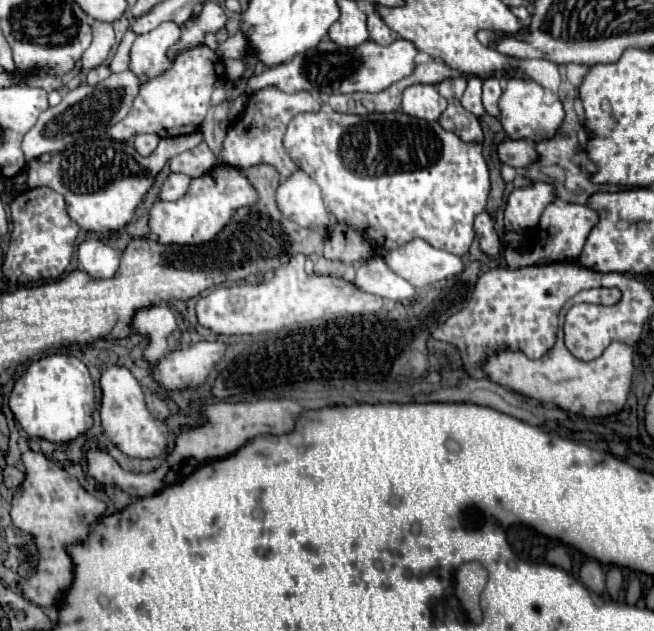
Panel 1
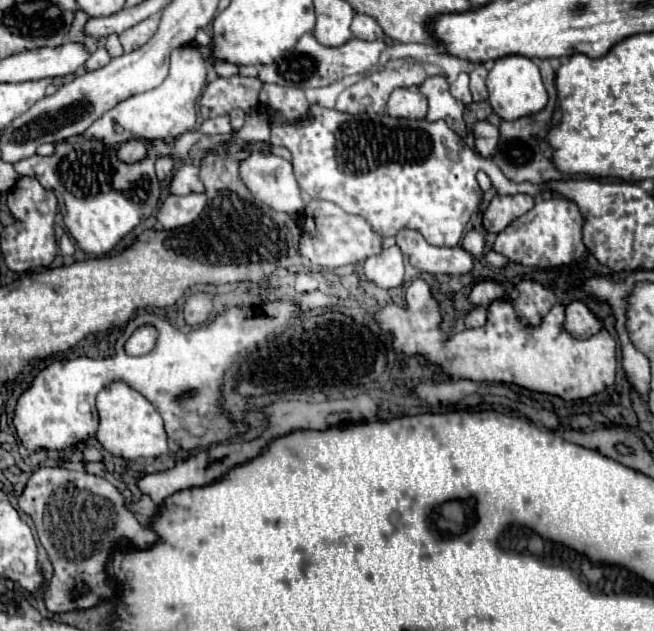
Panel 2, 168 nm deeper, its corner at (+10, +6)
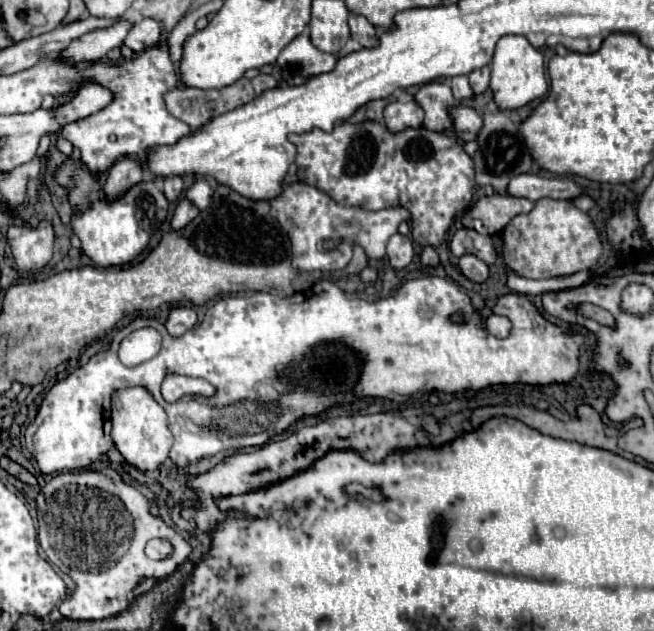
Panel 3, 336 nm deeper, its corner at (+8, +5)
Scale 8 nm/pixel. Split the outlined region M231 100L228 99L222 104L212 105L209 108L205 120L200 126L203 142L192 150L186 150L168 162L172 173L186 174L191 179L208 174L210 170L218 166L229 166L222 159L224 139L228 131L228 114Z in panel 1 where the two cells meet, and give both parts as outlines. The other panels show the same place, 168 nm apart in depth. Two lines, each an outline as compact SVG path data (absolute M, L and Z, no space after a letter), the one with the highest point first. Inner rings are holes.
M228 99L222 104L212 105L209 108L205 120L200 126L201 135L203 135L204 142L215 155L215 162L213 167L218 168L218 166L229 166L225 160L222 159L222 150L224 148L224 139L226 138L226 133L228 131L228 114L231 100Z
M201 142L196 148L186 150L168 162L172 173L186 174L191 179L208 174L215 162L215 155L206 142Z

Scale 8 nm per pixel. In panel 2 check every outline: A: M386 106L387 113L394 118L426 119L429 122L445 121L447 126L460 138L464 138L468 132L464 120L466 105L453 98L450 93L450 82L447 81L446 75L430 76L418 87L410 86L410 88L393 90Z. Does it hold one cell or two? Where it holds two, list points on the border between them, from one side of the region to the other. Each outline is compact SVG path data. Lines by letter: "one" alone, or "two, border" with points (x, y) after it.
A: two, border (418, 86), (418, 89), (426, 97), (426, 118)

